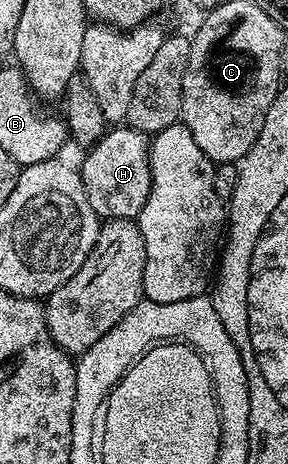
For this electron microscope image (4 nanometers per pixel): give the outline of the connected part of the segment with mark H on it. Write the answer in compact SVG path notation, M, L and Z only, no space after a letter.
M116 125L105 130L101 139L88 148L84 164L79 164L78 170L84 192L90 201L90 209L94 209L101 220L139 220L146 197L150 197L152 184L149 150L149 136L127 125Z

